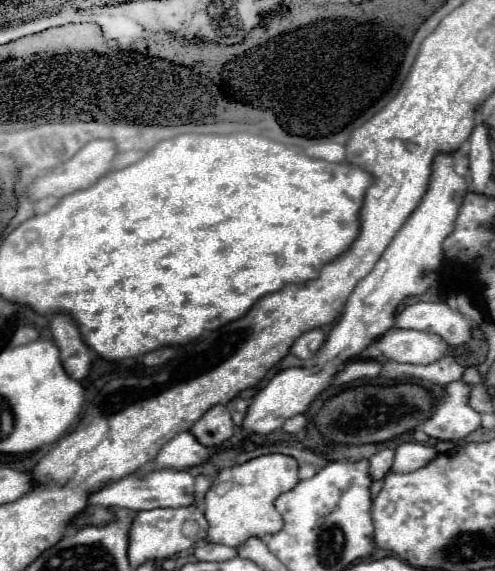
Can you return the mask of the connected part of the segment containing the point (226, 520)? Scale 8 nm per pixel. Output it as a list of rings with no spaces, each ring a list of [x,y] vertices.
[[[268,454],[254,458],[242,466],[220,470],[212,488],[208,490],[202,510],[208,520],[206,542],[226,544],[238,548],[248,538],[264,538],[282,530],[284,520],[274,508],[280,494],[292,490],[298,484],[298,462],[284,454]]]

